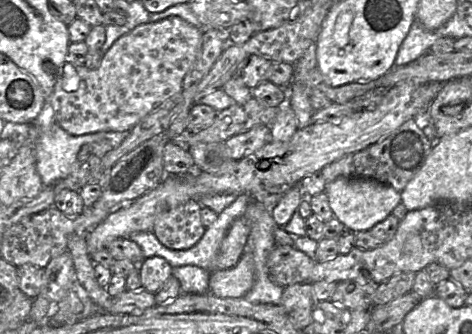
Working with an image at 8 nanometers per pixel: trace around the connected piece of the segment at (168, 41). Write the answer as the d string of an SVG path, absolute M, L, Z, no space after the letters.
M172 16L157 22L135 27L118 38L96 69L75 65L66 61L57 79L49 105L54 120L71 135L114 131L129 132L144 117L157 109L170 97L182 92L183 80L194 65L202 45L203 31L184 19Z

